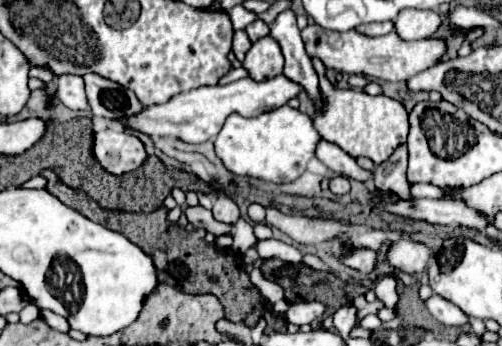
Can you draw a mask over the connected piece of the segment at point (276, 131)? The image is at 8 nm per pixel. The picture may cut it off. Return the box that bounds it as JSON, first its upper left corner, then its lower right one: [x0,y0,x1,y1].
[215,106,321,182]

